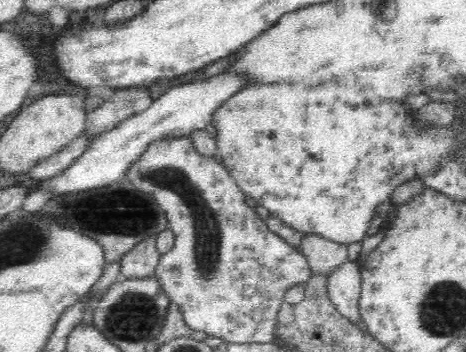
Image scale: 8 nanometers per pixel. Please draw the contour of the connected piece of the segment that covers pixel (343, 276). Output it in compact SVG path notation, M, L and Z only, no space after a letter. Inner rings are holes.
M356 261L343 263L333 273L327 274L327 291L331 301L343 317L357 323L360 300L360 269Z

